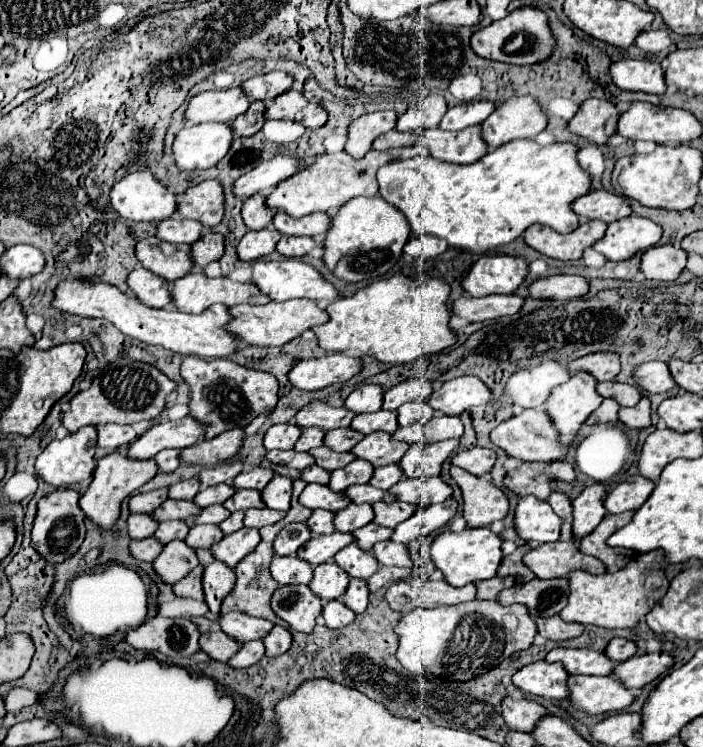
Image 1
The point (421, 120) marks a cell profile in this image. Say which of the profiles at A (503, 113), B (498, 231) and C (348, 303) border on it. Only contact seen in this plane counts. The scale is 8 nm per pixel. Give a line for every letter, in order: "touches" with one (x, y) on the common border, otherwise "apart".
A: apart
B: apart
C: apart

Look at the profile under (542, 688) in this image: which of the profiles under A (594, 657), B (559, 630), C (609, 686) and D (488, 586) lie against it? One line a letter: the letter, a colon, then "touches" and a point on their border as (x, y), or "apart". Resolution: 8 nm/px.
A: touches (560, 663)
B: apart
C: touches (567, 687)
D: apart

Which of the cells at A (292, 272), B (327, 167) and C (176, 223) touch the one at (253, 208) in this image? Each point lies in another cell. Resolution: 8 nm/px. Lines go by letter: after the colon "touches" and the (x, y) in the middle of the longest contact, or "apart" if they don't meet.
A: apart
B: touches (267, 205)
C: apart

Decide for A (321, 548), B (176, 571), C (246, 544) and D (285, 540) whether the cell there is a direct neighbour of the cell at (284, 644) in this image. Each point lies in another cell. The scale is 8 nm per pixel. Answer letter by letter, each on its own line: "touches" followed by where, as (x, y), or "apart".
A: apart
B: apart
C: apart
D: apart

